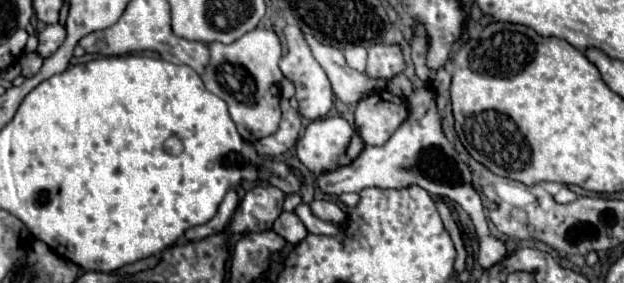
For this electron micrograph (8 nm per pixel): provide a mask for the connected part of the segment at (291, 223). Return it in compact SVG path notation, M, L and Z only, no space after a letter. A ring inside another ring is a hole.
M281 212L279 218L273 224L273 230L283 236L287 242L297 244L307 236L307 230L303 226L303 222L295 216L295 212Z

